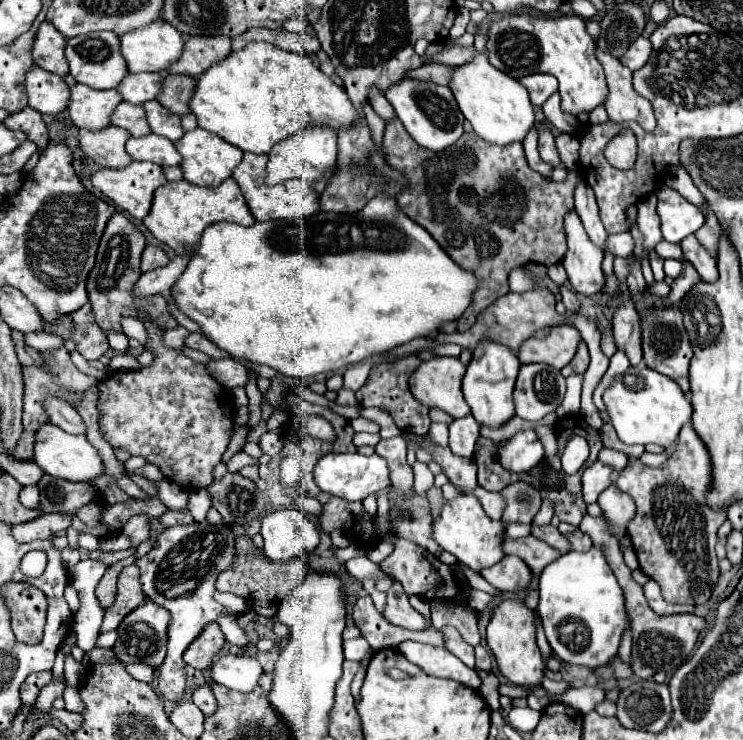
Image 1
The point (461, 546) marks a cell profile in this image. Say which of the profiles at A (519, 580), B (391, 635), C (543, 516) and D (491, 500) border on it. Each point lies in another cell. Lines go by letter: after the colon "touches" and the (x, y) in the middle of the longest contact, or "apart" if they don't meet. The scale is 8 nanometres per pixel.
A: touches (492, 564)
B: apart
C: apart
D: touches (483, 507)

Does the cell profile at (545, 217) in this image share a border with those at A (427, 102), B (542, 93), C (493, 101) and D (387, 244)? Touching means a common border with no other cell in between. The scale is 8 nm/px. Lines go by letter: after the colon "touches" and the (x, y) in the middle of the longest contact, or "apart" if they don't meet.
A: touches (420, 144)
B: apart
C: touches (494, 143)
D: touches (443, 250)

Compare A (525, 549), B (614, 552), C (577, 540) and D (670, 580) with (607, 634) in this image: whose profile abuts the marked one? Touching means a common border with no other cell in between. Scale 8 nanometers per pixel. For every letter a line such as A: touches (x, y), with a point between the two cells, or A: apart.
A: touches (551, 562)
B: touches (617, 582)
C: touches (581, 551)
D: apart

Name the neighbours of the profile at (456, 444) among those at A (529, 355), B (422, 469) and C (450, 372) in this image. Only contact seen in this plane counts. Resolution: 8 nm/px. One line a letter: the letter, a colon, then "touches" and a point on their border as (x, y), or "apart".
A: apart
B: apart
C: touches (462, 417)

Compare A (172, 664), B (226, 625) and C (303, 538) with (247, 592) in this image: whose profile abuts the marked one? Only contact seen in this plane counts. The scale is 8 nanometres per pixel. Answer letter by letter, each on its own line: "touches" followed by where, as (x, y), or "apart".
A: touches (223, 571)
B: apart
C: touches (279, 561)

